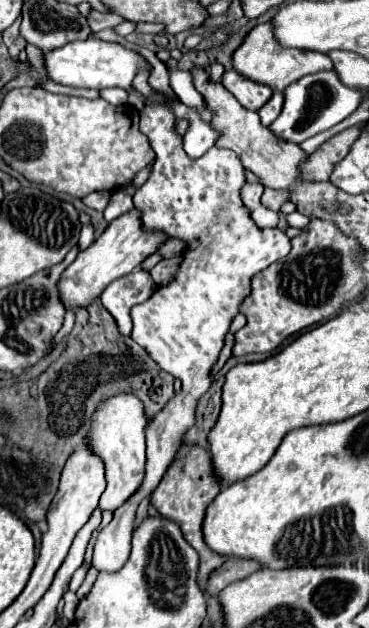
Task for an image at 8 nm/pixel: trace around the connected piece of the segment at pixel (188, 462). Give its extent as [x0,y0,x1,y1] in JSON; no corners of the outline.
[150,443,224,589]

